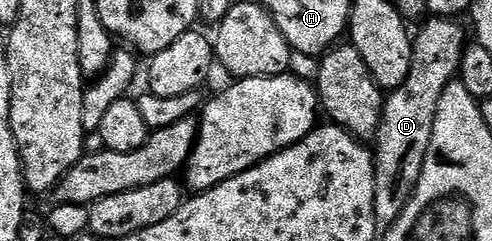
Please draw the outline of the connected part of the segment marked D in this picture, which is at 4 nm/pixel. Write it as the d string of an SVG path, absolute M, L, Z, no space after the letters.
M426 18L412 36L413 56L407 81L385 95L385 108L375 136L377 147L373 151L375 217L378 224L388 225L401 216L419 181L419 173L423 173L439 97L443 97L445 86L458 78L461 58L467 46L465 31L459 23L456 18Z

